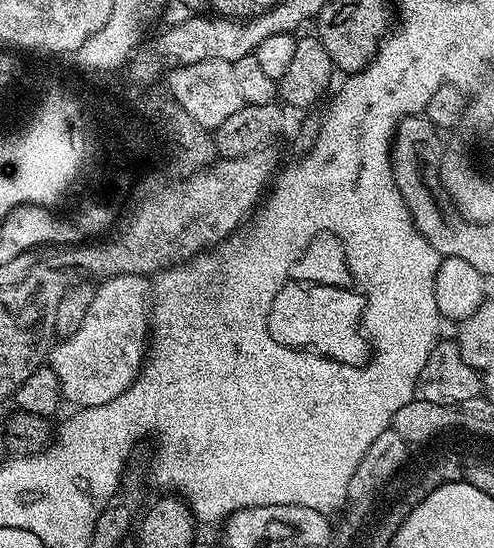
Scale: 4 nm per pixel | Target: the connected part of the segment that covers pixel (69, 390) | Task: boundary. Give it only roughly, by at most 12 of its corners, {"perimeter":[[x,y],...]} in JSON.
{"perimeter":[[148,276],[106,277],[48,364],[61,396],[111,403],[145,364]]}

